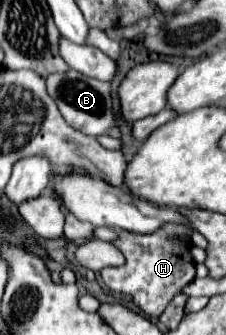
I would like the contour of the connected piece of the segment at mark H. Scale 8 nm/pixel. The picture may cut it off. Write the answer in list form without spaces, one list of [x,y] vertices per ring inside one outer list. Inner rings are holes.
[[[167,223],[159,231],[151,235],[137,235],[129,231],[121,231],[121,239],[115,241],[115,245],[125,255],[127,263],[123,267],[105,267],[101,271],[103,283],[113,293],[125,293],[131,295],[133,303],[141,307],[145,315],[161,315],[167,307],[167,303],[181,293],[185,285],[189,285],[195,279],[195,263],[189,253],[187,243],[175,243],[169,241],[169,235],[191,235],[189,227]]]

